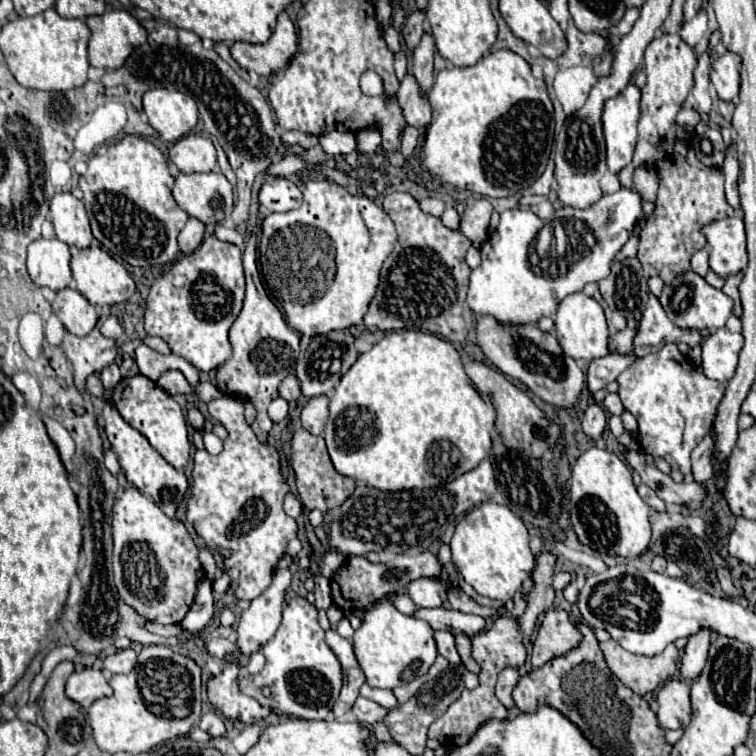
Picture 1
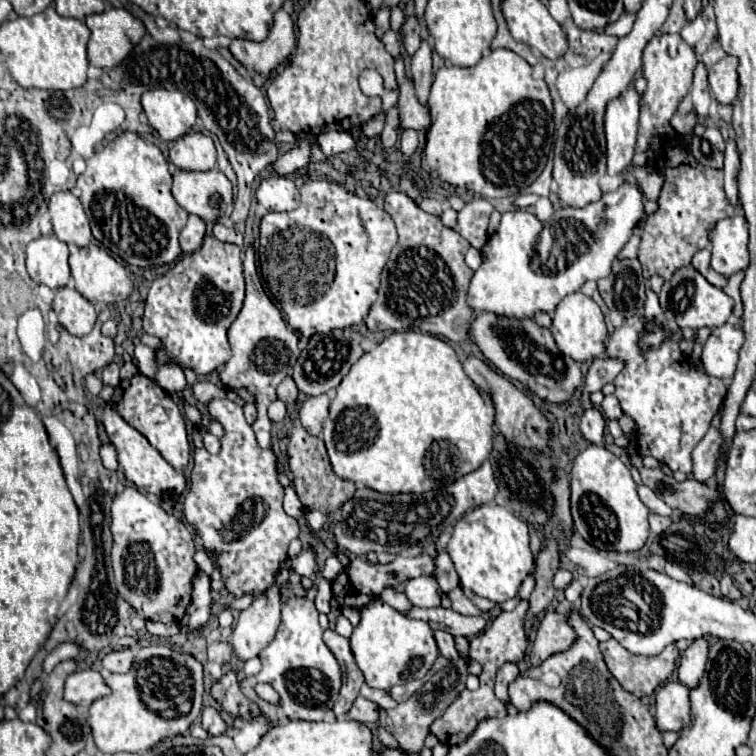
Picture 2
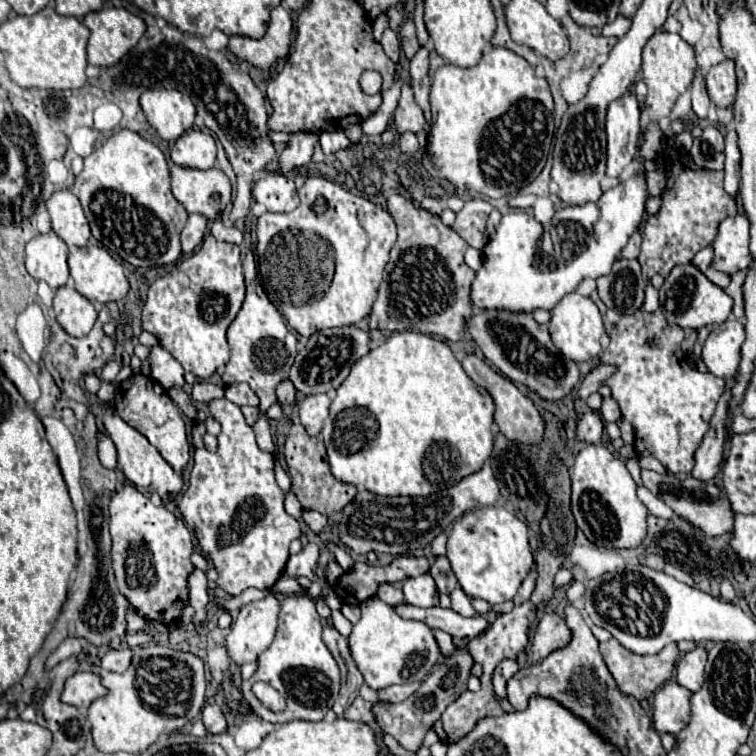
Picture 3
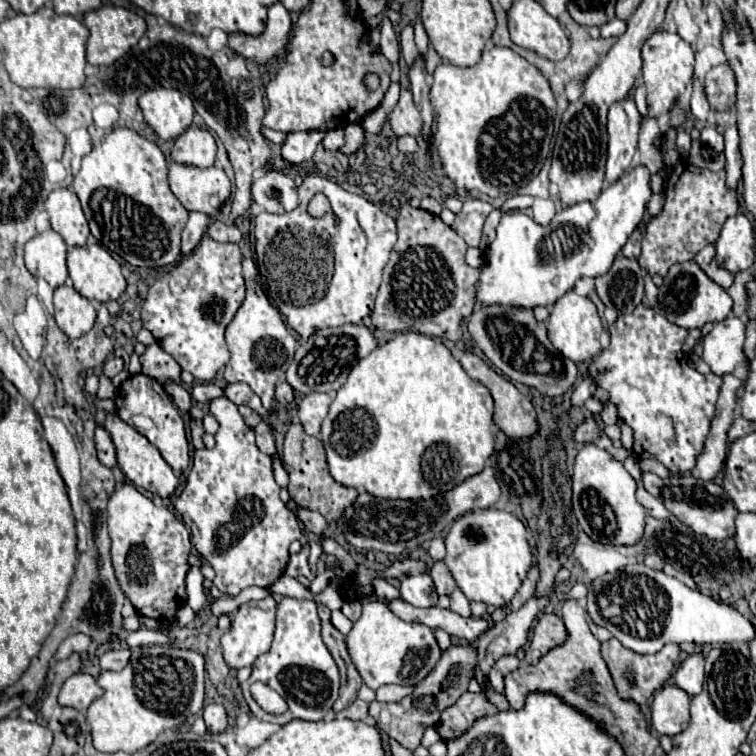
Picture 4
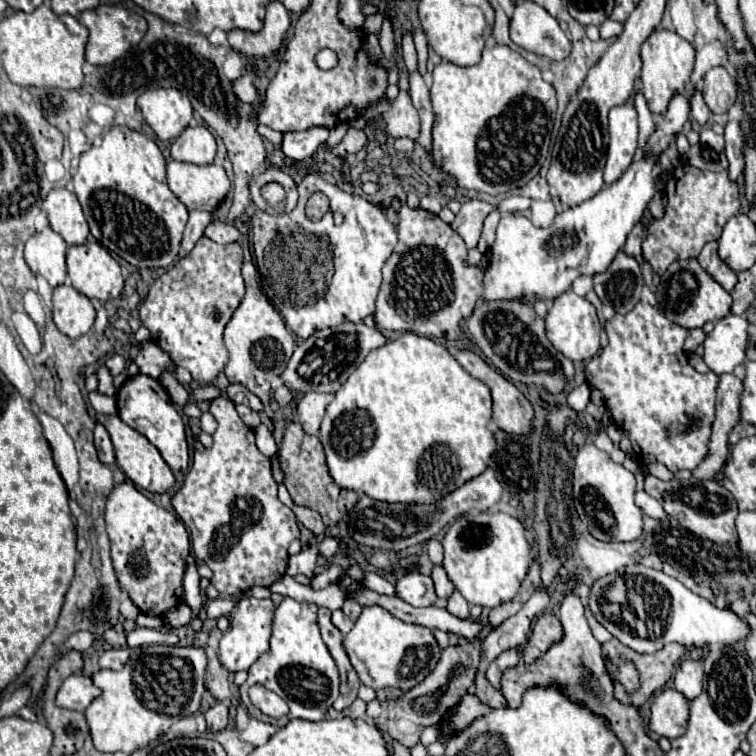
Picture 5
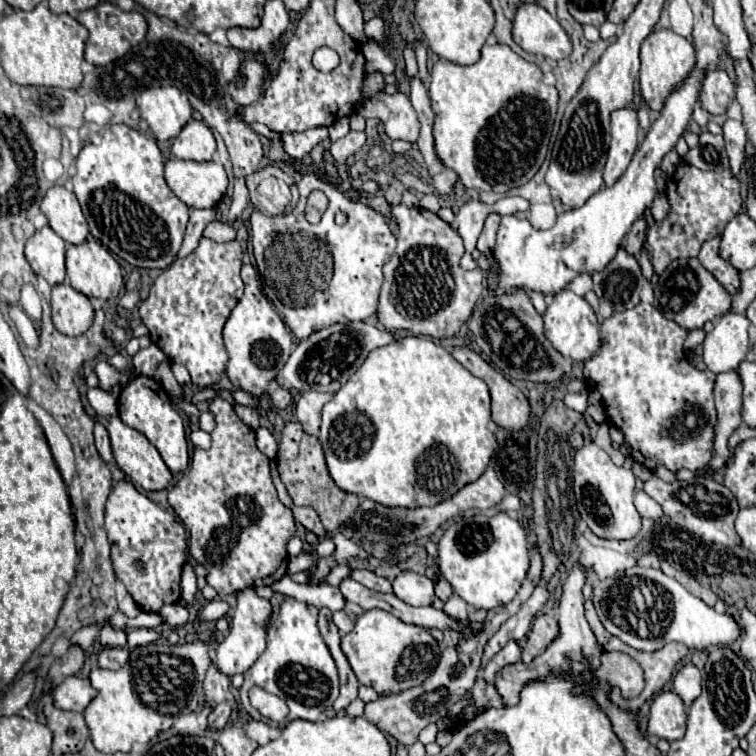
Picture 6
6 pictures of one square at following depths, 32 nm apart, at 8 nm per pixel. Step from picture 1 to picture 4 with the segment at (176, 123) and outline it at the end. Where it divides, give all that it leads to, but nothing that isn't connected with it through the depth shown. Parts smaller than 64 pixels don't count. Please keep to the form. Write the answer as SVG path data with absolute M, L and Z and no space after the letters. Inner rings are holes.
M174 88L148 90L138 98L138 106L148 126L162 138L172 140L192 124L194 108L188 96Z

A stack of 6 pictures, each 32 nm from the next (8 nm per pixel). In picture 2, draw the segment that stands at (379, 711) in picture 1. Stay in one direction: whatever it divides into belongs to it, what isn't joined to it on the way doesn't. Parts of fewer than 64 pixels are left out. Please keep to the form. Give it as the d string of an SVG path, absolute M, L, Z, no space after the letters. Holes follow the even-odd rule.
M358 696L352 704L352 712L348 710L348 716L352 716L358 722L364 722L364 724L376 724L378 722L378 704Z

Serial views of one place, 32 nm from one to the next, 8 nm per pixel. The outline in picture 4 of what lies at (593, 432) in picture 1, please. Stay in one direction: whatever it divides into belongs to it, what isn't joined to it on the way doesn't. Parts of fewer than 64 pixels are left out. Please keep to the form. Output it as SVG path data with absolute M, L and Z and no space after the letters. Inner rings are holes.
M586 418L578 428L576 428L576 432L574 432L574 440L578 442L578 444L586 444L588 440L592 440L592 430L598 430L596 428L596 422L592 420L592 418Z

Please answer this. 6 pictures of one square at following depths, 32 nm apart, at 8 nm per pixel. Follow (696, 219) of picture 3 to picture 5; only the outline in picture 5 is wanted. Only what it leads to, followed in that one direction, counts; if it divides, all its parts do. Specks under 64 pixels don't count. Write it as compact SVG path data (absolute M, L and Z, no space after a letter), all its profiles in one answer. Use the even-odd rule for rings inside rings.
M680 170L680 178L674 182L674 196L668 196L668 208L664 218L654 220L648 226L646 240L642 244L642 254L650 262L652 272L664 274L668 264L676 260L686 260L686 258L696 258L700 254L700 248L710 242L718 240L724 224L740 212L740 194L738 194L738 184L728 178L728 172L698 172L698 170Z

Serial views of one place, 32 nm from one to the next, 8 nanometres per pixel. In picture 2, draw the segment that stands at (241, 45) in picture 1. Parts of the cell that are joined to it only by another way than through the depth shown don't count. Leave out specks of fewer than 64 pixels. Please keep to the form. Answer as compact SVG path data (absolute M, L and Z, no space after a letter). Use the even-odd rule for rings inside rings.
M280 8L276 10L274 24L262 42L234 38L228 48L240 64L260 74L270 74L270 70L274 70L284 60L288 60L294 46L296 46L296 38L294 38L292 18L284 8Z

